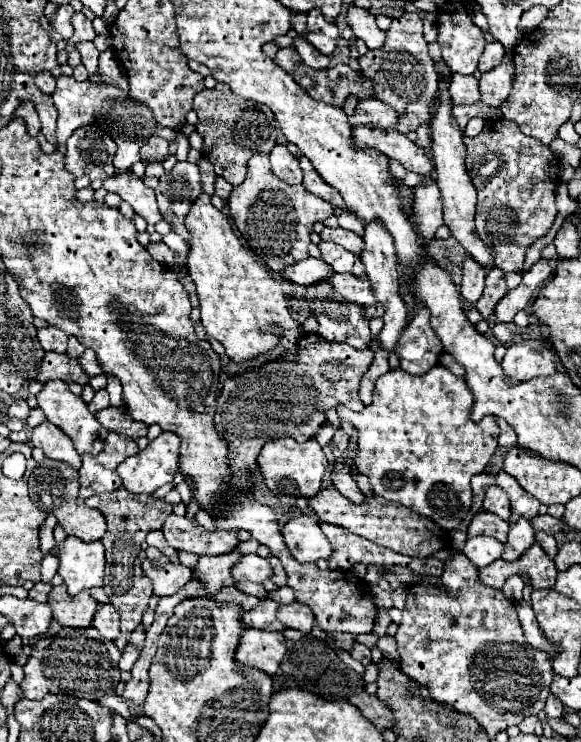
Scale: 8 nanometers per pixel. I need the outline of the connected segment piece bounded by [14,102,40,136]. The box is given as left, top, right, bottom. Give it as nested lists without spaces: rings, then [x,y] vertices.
[[[22,102],[16,108],[14,116],[20,116],[26,122],[26,128],[28,128],[30,136],[38,136],[38,132],[40,132],[40,120],[38,120],[38,114],[36,114],[32,102]]]

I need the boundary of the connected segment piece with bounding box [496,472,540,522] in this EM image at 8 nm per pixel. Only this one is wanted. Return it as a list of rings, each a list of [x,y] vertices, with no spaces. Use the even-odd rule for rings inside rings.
[[[506,472],[496,474],[496,484],[498,484],[502,490],[506,490],[508,498],[510,498],[510,510],[512,510],[510,522],[514,522],[514,520],[518,520],[518,518],[532,520],[532,518],[538,514],[540,502],[534,500],[528,492],[524,492],[524,490],[520,488],[520,484],[514,482],[514,478],[506,476]]]

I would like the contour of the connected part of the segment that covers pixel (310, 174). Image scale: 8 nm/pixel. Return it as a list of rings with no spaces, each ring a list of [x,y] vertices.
[[[302,156],[302,158],[300,158],[300,168],[302,168],[302,172],[304,172],[304,182],[302,182],[302,184],[304,184],[304,188],[306,188],[308,192],[312,192],[312,194],[320,196],[322,200],[330,202],[334,208],[344,208],[344,210],[346,210],[342,196],[338,196],[338,192],[336,192],[334,188],[330,188],[330,186],[318,176],[318,172],[316,172],[314,166],[310,164],[310,160],[306,160],[306,158]]]

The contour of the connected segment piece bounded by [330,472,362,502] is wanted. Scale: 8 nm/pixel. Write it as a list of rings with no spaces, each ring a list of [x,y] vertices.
[[[332,472],[332,474],[330,474],[330,478],[332,478],[332,484],[338,488],[338,492],[340,492],[342,496],[346,496],[348,500],[354,500],[354,502],[362,500],[362,492],[360,492],[360,488],[356,486],[356,482],[352,480],[352,476],[350,476],[350,474]]]

